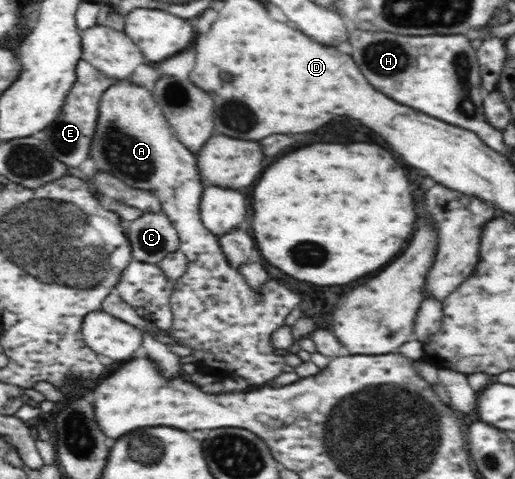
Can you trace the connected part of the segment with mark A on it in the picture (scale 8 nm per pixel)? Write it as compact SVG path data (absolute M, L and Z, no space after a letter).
M130 79L114 80L114 84L105 90L101 98L99 111L97 130L96 133L94 133L92 142L92 144L94 144L94 154L90 154L92 160L94 160L94 164L96 164L96 170L110 170L110 174L114 174L116 178L122 178L121 181L124 184L132 188L154 193L160 201L161 212L170 219L170 222L172 222L172 225L177 231L178 237L180 238L180 251L187 259L186 273L182 274L182 277L174 282L175 290L170 298L173 322L170 328L166 329L166 334L163 338L170 338L170 342L174 342L174 346L182 346L182 350L186 350L186 358L190 358L190 366L194 366L194 370L198 370L198 374L206 374L206 378L214 378L214 376L238 378L238 382L246 382L246 386L250 386L250 390L260 390L262 384L269 382L268 378L276 378L276 376L282 374L282 369L285 366L284 358L282 358L282 350L278 350L278 348L271 343L271 334L274 330L286 330L286 318L290 318L290 312L292 312L292 310L298 310L298 306L302 306L302 294L298 294L298 290L294 290L294 286L280 286L280 284L274 282L274 280L268 280L260 291L254 291L248 287L242 272L239 271L238 264L232 264L226 259L226 254L222 251L219 244L219 236L207 230L205 224L202 223L200 213L201 198L206 186L204 185L204 179L202 179L200 167L197 165L197 160L194 158L194 154L190 154L190 149L186 150L186 146L175 137L173 130L170 128L170 123L166 120L162 109L157 105L152 93L148 91L148 89L130 81Z

